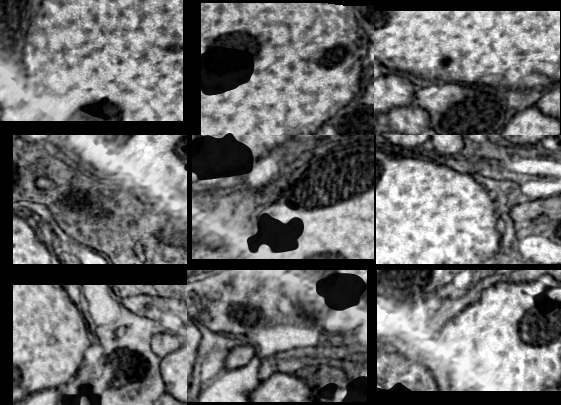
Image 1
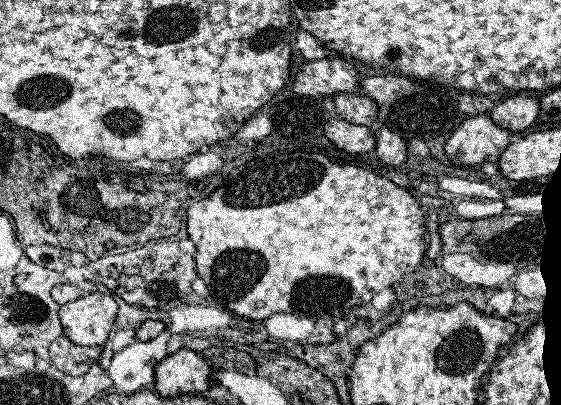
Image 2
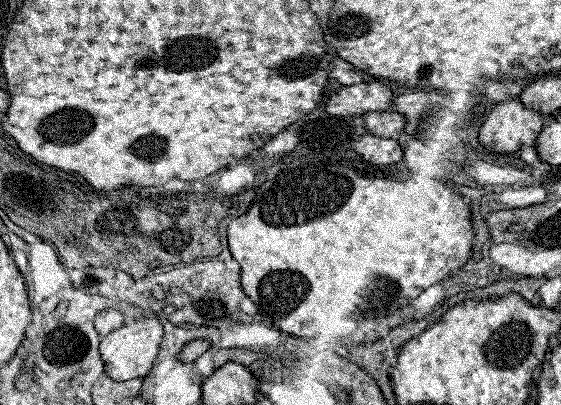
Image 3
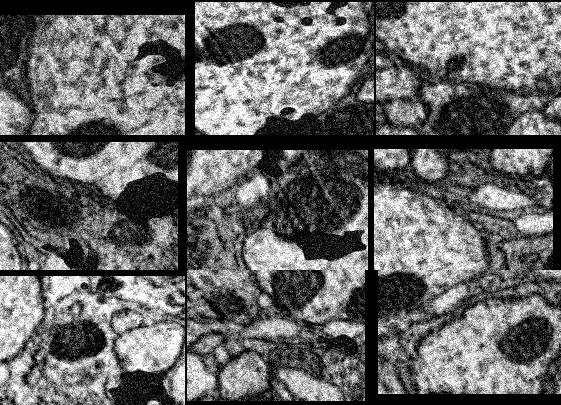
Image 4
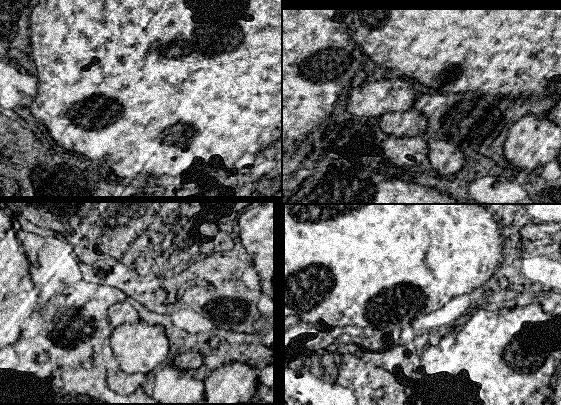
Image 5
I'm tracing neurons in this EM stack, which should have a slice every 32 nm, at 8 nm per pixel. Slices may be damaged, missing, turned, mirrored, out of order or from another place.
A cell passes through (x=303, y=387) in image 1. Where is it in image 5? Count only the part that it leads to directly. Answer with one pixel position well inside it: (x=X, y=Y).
(x=232, y=387)

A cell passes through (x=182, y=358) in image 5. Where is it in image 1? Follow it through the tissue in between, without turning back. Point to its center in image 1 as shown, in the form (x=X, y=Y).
(x=240, y=357)

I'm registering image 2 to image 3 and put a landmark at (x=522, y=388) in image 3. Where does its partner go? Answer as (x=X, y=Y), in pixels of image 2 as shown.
(x=469, y=392)

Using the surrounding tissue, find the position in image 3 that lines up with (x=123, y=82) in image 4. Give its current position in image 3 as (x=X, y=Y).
(x=96, y=74)

